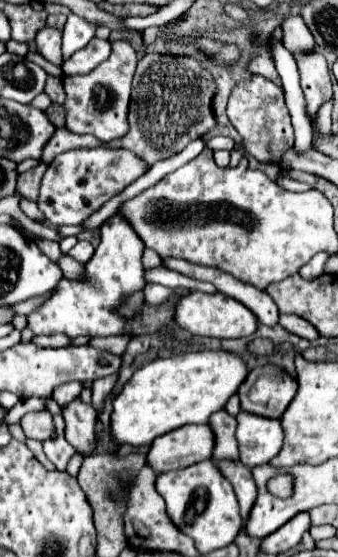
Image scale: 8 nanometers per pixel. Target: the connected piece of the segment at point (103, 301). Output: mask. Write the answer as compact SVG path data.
M120 213L112 215L100 227L100 245L94 251L92 259L86 263L86 279L62 279L50 301L46 301L36 313L28 315L28 327L36 335L66 333L72 338L86 333L92 337L130 333L126 319L116 313L116 307L122 303L124 295L144 289L144 267L140 261L142 251L144 243L126 221L126 217L122 217Z

